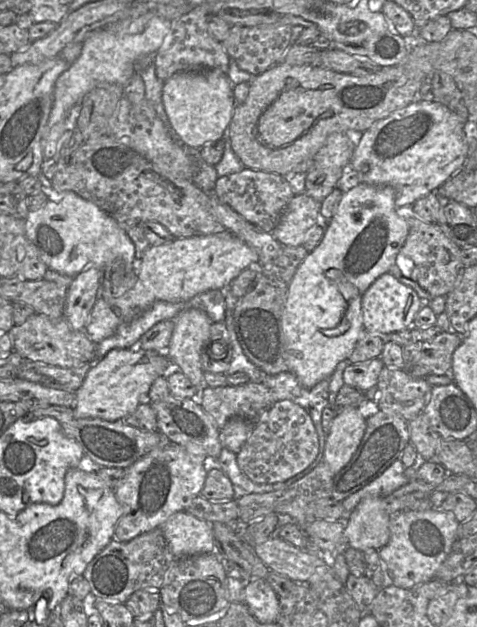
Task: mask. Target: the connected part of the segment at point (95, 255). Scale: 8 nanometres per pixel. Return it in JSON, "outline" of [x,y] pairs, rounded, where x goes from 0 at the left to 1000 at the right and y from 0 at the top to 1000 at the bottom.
{"outline":[[[134,306],[126,321],[99,317],[86,332],[61,335],[52,368],[99,427],[132,439],[155,443],[182,424],[216,429],[229,421],[235,435],[279,432],[283,391],[266,372],[203,327],[155,306]]]}

